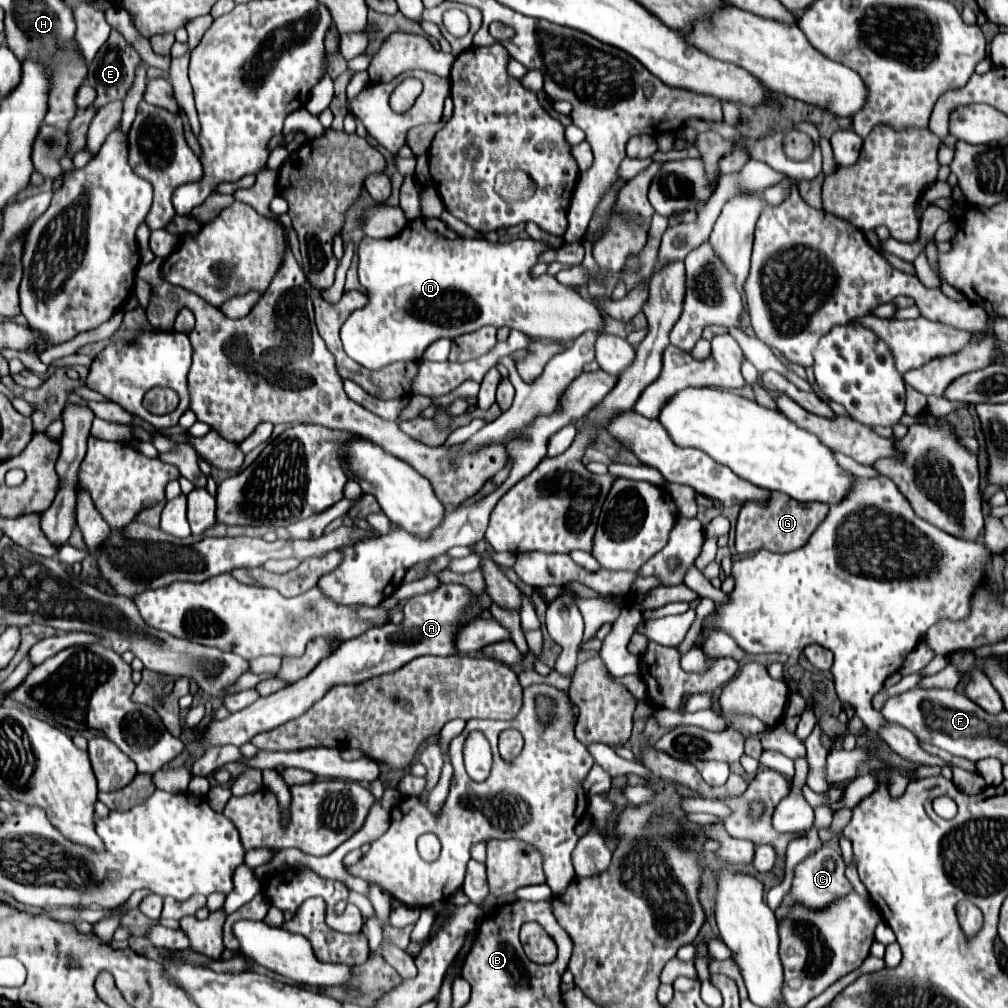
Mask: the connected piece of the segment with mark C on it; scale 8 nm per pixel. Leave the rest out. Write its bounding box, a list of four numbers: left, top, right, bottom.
[791,847,853,911]

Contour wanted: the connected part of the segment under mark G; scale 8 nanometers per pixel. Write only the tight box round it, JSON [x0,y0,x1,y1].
[735,493,829,555]

